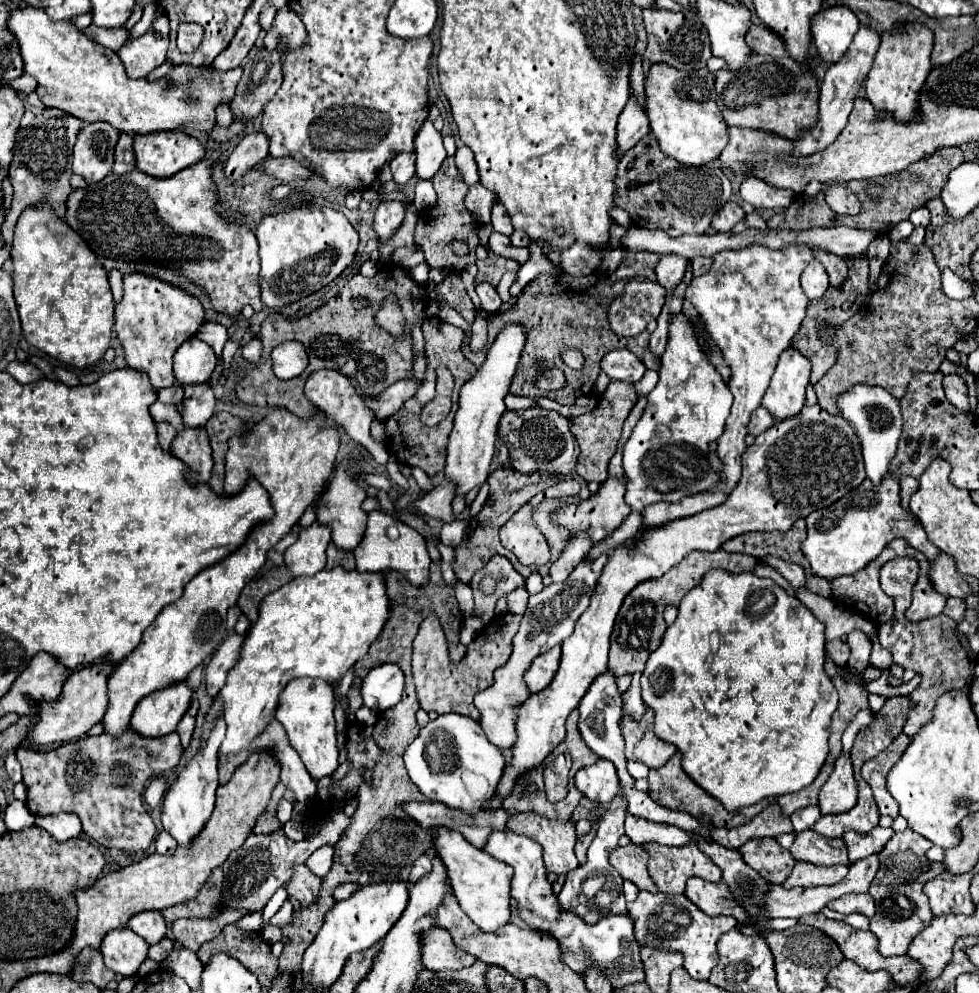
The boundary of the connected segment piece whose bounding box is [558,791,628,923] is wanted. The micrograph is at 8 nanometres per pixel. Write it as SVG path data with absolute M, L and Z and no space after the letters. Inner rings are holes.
M622 791L610 803L610 815L600 821L598 833L588 847L588 861L578 869L566 875L566 883L558 893L558 903L562 911L582 915L586 923L598 923L606 915L628 915L626 899L622 893L622 877L610 865L610 853L618 847L618 839L624 835L624 817L626 817L626 803L622 803Z

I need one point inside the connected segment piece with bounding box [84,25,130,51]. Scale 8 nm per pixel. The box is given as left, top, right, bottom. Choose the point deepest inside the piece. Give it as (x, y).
(112, 38)

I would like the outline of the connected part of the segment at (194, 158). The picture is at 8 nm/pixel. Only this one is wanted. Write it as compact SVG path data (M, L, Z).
M180 129L134 135L136 167L152 177L170 177L202 161L204 153L204 145Z

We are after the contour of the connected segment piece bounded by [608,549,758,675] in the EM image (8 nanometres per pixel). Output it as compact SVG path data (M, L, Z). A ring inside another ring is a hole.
M718 549L714 553L692 551L662 577L642 581L638 587L634 587L626 595L626 599L620 607L620 613L616 617L614 631L612 631L612 643L610 643L612 647L610 647L608 669L612 669L616 675L644 671L650 651L654 651L660 645L662 635L666 631L666 623L664 623L666 607L670 607L670 605L678 607L680 601L686 597L686 593L690 593L694 587L700 585L704 573L708 573L710 569L718 569L718 567L734 571L734 573L744 573L744 571L754 571L756 565L758 565L758 559L752 555L746 555L746 553L734 553L734 559L732 559L732 553L726 553L722 549Z

